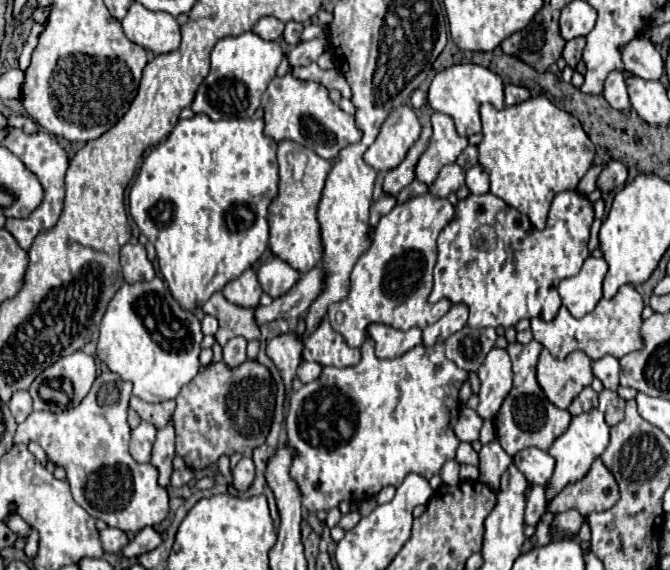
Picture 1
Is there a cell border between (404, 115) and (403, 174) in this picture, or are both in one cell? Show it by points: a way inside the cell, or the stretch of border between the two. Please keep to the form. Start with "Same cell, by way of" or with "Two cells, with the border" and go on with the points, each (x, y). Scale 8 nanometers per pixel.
Two cells, with the border (384, 173), (399, 165), (403, 161), (405, 154), (409, 151), (409, 148), (419, 140), (423, 120)

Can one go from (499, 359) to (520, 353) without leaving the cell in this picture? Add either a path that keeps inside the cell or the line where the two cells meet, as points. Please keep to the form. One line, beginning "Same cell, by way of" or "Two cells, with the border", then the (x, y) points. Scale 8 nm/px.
Two cells, with the border (494, 421), (499, 408), (501, 408), (501, 404), (503, 404), (504, 397), (507, 397), (512, 388), (512, 362), (507, 349)

